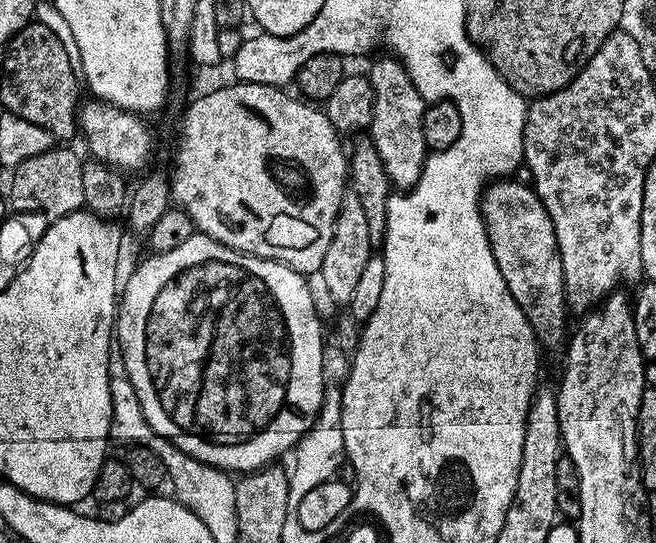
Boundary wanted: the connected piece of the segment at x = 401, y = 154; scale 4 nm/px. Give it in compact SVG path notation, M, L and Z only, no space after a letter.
M391 55L388 56L374 61L372 69L367 69L366 72L368 82L372 85L370 135L386 166L388 181L392 183L393 189L407 190L418 182L424 169L424 159L430 154L426 138L422 134L422 118L426 102L418 94L403 64Z

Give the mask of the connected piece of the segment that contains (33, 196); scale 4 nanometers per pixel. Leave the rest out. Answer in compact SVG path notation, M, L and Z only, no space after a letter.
M54 146L37 157L28 158L11 173L8 210L11 213L37 211L49 221L79 211L85 200L82 185L83 159L68 146Z

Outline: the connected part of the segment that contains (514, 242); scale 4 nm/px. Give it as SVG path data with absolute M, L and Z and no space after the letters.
M501 178L491 181L480 193L480 222L483 235L494 254L494 262L498 262L498 270L502 270L502 278L526 322L530 322L536 343L541 349L556 348L565 343L570 309L564 299L564 275L562 274L562 254L558 250L558 238L554 234L554 222L550 222L550 214L546 214L544 204L538 198L535 187L527 183L519 184L516 178Z

